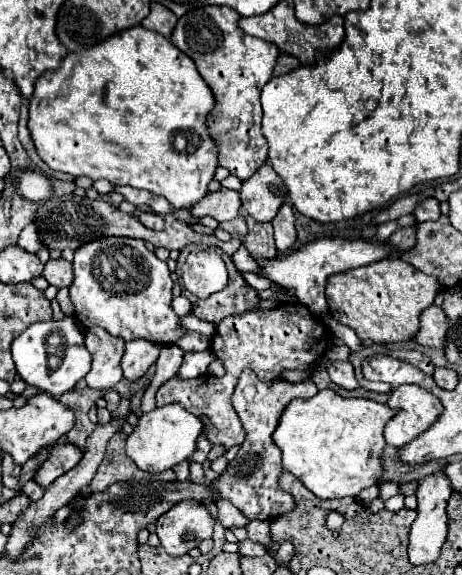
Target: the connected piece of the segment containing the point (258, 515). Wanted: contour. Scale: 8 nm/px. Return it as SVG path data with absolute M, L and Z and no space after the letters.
M245 370L239 378L239 384L231 396L231 404L247 432L245 442L241 444L237 458L229 462L227 470L213 482L215 488L221 492L221 498L229 500L235 508L239 508L249 520L273 520L281 514L287 514L295 508L295 500L289 492L279 488L279 476L283 474L281 468L281 452L273 444L271 434L277 428L277 420L285 406L293 398L313 398L317 394L317 386L313 378L303 382L287 382L287 380L271 380L263 382L257 378L255 372Z

